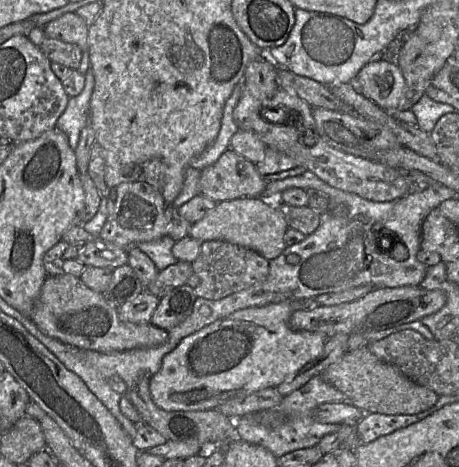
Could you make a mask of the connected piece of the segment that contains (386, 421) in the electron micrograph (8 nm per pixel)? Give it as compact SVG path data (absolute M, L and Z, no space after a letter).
M431 409L414 415L366 413L362 420L356 425L357 437L361 443L366 444L379 437L417 423L430 415Z

